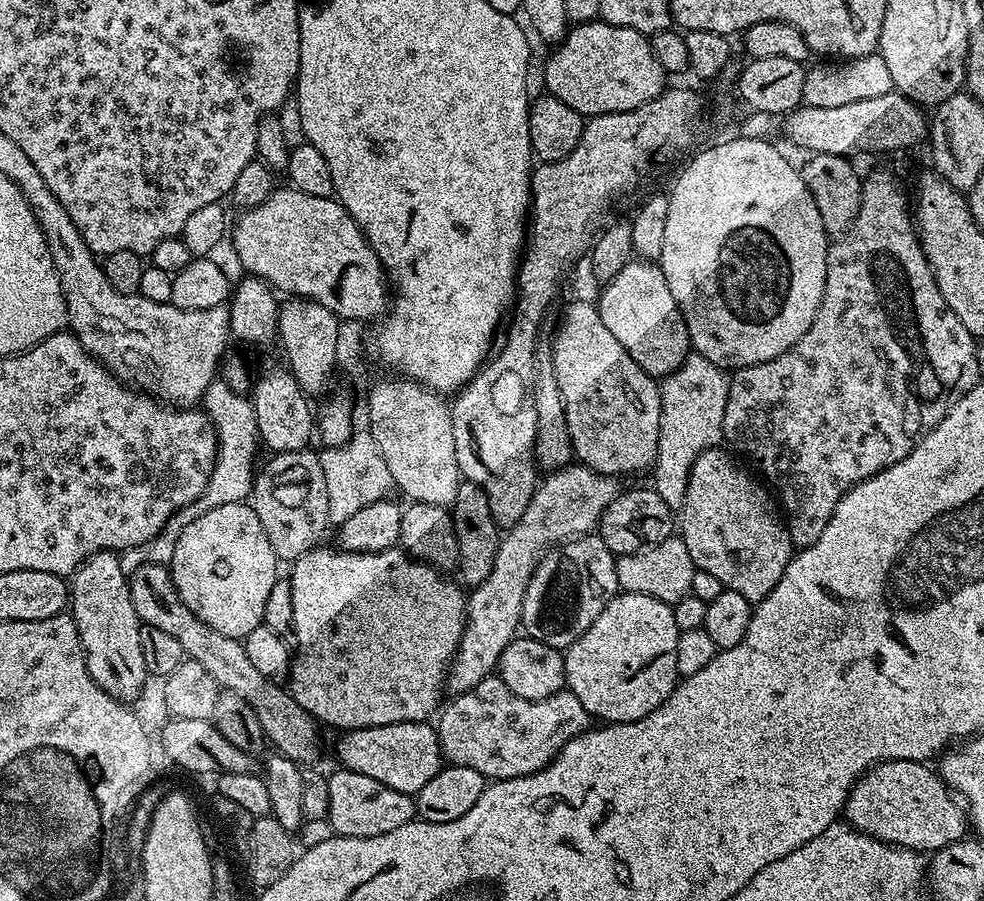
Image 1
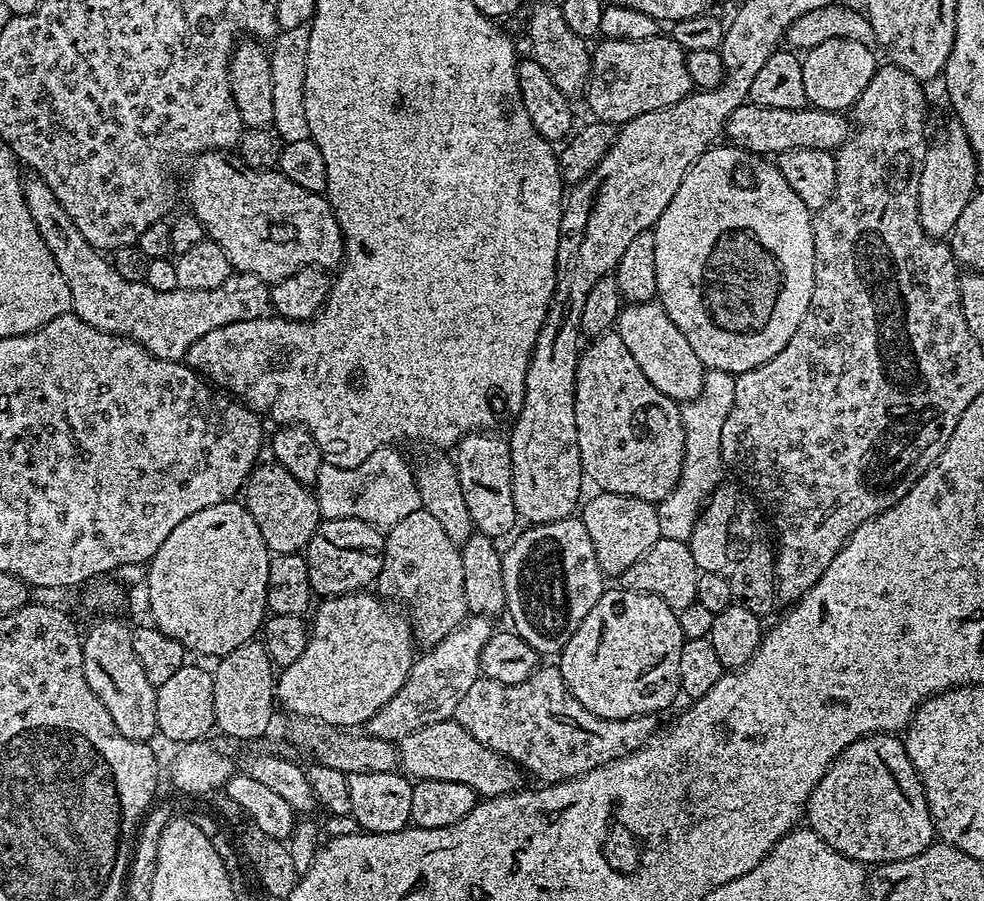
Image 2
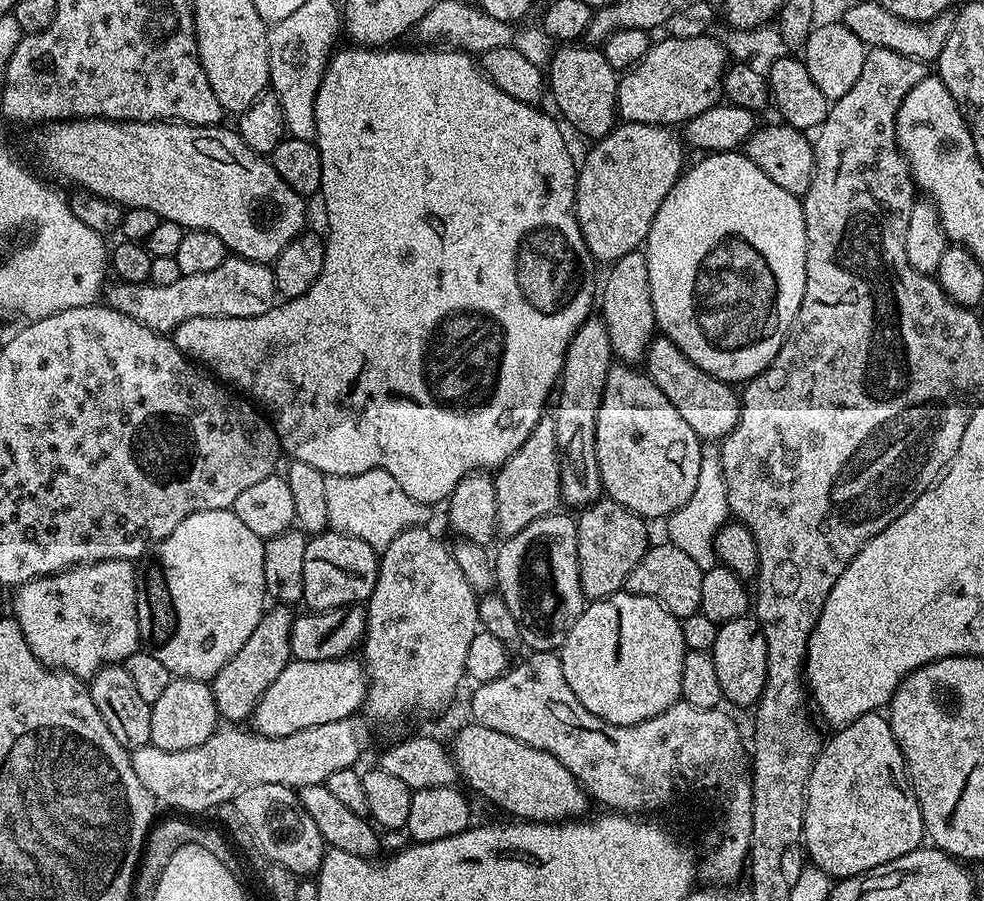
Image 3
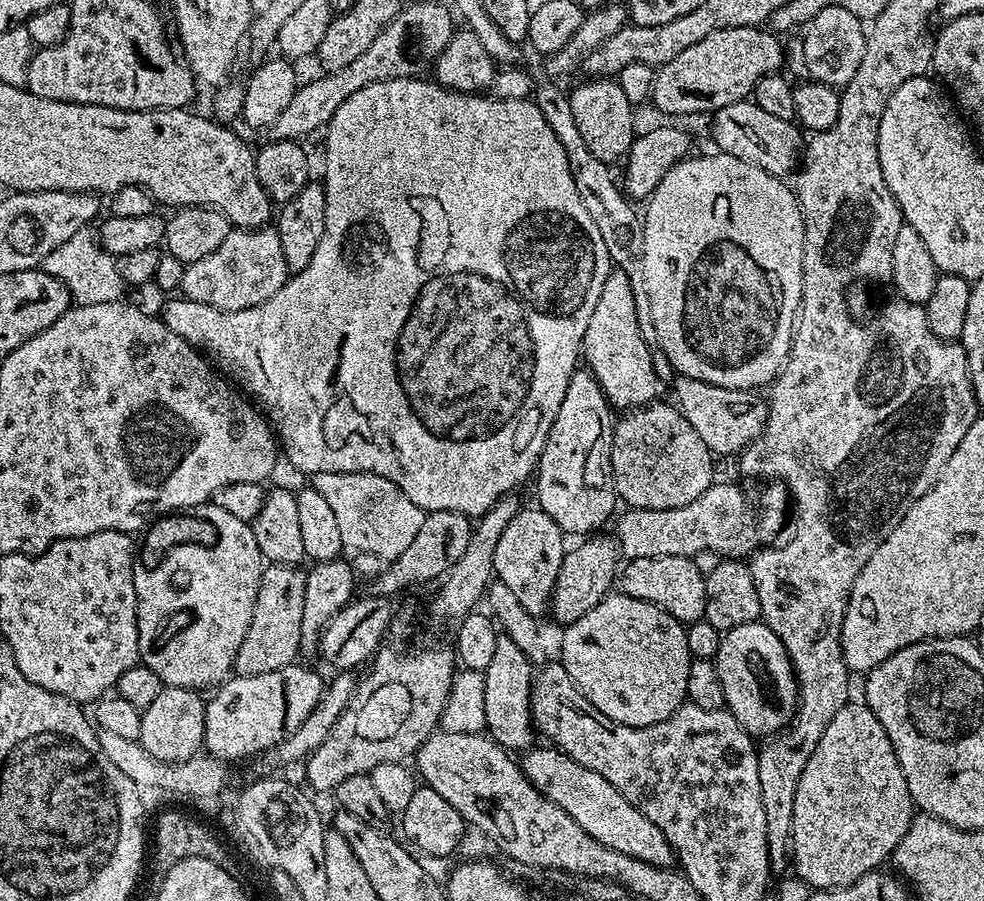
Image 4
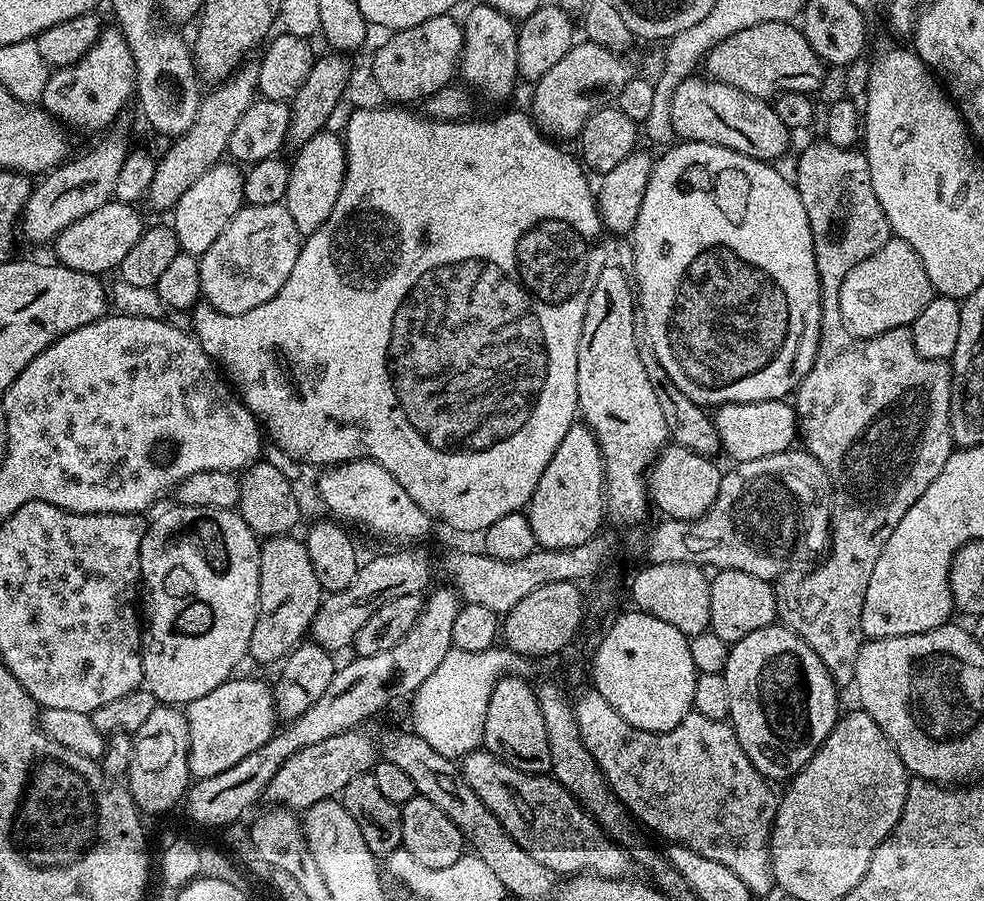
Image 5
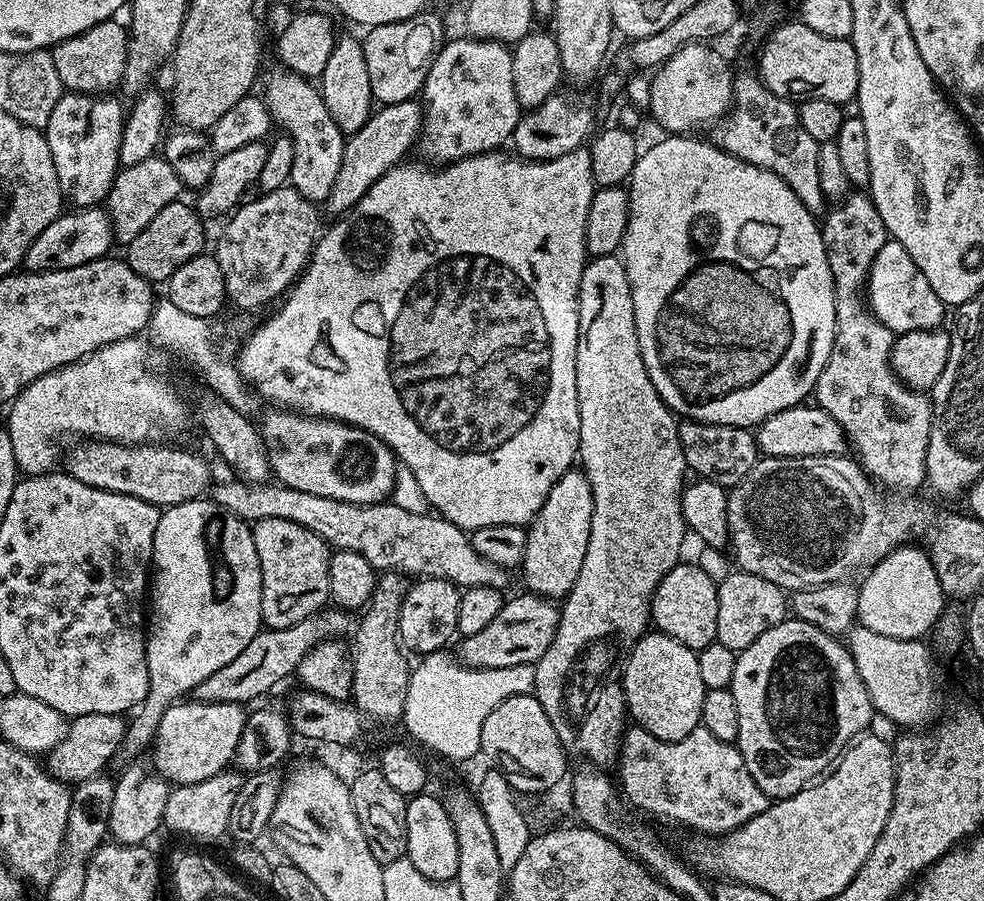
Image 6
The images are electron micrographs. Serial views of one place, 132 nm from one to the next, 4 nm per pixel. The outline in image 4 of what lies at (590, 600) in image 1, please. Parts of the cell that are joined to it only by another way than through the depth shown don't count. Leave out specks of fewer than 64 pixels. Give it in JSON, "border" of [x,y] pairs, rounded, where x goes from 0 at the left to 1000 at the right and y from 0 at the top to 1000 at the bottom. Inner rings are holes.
{"border":[[[547,562],[540,563],[529,563],[522,575],[518,575],[518,584],[510,588],[510,597],[506,597],[506,607],[502,609],[500,633],[503,643],[522,658],[530,674],[539,683],[549,686],[559,675],[563,646],[575,616],[575,592],[563,575],[559,575],[559,570]]]}

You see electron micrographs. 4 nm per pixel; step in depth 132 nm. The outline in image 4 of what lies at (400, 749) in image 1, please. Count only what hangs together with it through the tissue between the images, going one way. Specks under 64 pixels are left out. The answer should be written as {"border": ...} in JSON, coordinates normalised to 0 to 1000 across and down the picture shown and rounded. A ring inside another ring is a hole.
{"border":[[[545,828],[532,836],[534,863],[553,885],[571,895],[571,899],[579,903],[579,908],[583,908],[583,912],[600,926],[600,930],[612,935],[612,939],[620,939],[620,943],[640,948],[640,952],[648,952],[666,963],[683,963],[687,959],[687,947],[681,935],[677,935],[677,926],[673,926],[673,921],[669,921],[669,917],[652,903],[652,899],[644,899],[644,895],[640,895],[640,890],[636,890],[636,886],[632,886],[632,881],[628,881],[628,877],[624,877],[612,859],[596,855],[596,850],[583,846],[564,828],[553,829],[557,830]]]}

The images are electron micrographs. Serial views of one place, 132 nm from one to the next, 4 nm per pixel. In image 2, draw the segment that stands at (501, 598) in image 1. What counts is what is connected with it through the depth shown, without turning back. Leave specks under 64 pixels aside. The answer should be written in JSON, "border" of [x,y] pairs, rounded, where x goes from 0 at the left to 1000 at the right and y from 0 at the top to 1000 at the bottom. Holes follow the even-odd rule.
{"border":[[[477,683],[475,688],[453,704],[449,713],[434,720],[430,725],[432,728],[424,727],[413,757],[409,757],[409,766],[404,766],[404,770],[400,770],[400,775],[396,775],[396,779],[392,779],[392,784],[388,784],[388,788],[374,799],[373,816],[404,824],[413,815],[429,810],[429,806],[441,806],[441,801],[460,798],[465,779],[470,779],[478,761],[489,754],[488,731],[502,700],[500,693],[497,685]]]}

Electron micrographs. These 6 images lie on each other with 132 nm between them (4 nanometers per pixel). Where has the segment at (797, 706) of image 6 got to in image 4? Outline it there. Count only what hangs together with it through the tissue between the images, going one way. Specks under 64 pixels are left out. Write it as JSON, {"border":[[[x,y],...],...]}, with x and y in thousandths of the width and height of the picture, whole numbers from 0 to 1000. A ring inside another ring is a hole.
{"border":[[[775,690],[746,695],[732,707],[727,730],[739,789],[765,819],[784,819],[804,805],[811,780],[809,745],[791,704]]]}

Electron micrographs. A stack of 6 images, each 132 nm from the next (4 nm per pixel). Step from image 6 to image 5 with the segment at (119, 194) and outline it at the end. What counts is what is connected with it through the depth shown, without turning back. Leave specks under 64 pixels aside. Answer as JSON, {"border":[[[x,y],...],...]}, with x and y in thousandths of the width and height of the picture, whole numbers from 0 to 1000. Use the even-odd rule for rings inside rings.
{"border":[[[249,69],[236,81],[230,89],[225,89],[218,94],[215,102],[206,103],[201,127],[197,131],[197,140],[188,151],[176,154],[175,160],[164,172],[159,180],[157,189],[157,200],[152,202],[152,211],[148,219],[149,225],[154,225],[159,231],[174,233],[179,230],[181,220],[209,193],[218,182],[225,181],[229,176],[234,149],[238,149],[238,140],[242,140],[242,131],[250,127],[250,122],[256,117],[258,108],[261,105],[262,82],[264,81],[263,70]]]}

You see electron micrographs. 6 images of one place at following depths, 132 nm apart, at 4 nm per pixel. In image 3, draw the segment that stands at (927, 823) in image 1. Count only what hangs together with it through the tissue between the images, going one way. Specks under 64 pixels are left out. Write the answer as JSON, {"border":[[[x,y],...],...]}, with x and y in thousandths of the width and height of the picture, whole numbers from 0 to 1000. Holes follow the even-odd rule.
{"border":[[[881,790],[845,816],[821,865],[815,933],[820,953],[842,974],[857,974],[936,940],[941,932],[937,899],[901,794]]]}

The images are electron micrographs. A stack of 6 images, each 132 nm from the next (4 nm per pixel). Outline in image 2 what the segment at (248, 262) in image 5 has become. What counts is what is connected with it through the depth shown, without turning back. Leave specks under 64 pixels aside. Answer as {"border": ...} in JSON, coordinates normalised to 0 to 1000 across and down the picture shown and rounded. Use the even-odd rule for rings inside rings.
{"border":[[[28,193],[22,203],[26,233],[30,233],[30,242],[35,242],[35,251],[43,269],[47,269],[51,282],[55,282],[55,291],[59,291],[59,300],[63,300],[67,317],[71,317],[72,345],[83,353],[83,357],[135,377],[166,400],[186,401],[193,384],[197,384],[205,371],[213,371],[213,366],[222,366],[222,362],[260,355],[273,345],[273,316],[253,302],[237,301],[236,306],[230,309],[226,317],[217,317],[217,322],[178,320],[159,324],[146,313],[128,313],[128,309],[116,300],[113,287],[83,264],[83,255],[75,251],[71,238],[63,233],[63,224],[55,220],[55,211],[51,211],[45,200]]]}

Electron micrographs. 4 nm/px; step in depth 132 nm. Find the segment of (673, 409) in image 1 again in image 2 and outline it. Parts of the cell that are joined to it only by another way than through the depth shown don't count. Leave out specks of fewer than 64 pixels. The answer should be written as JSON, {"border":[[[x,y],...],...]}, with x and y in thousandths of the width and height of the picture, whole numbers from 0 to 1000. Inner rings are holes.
{"border":[[[721,410],[709,440],[692,452],[695,477],[693,526],[685,544],[667,560],[672,598],[698,603],[708,582],[711,567],[726,543],[735,534],[736,518],[733,508],[734,472],[746,448],[747,416],[738,412]]]}

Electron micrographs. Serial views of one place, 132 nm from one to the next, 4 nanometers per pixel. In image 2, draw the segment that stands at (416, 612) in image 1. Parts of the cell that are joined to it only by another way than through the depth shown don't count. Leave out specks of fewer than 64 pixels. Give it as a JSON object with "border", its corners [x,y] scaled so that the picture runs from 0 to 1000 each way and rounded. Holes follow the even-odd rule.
{"border":[[[374,655],[335,661],[324,669],[320,671],[322,684],[315,688],[311,721],[307,721],[307,726],[284,747],[278,759],[278,772],[284,785],[286,781],[291,789],[298,790],[298,796],[316,797],[358,810],[373,805],[374,799],[384,792],[384,788],[388,788],[404,766],[409,766],[409,757],[413,757],[421,731],[419,694],[410,678],[401,679],[397,669]]]}

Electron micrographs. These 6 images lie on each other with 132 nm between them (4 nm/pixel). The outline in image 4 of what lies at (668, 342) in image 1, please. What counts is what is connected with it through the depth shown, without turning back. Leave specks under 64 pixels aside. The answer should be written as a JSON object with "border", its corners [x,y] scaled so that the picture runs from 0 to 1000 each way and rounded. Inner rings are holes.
{"border":[[[691,417],[686,423],[686,452],[709,477],[709,486],[717,491],[717,495],[729,507],[744,506],[756,501],[760,494],[771,488],[780,463],[780,446],[771,434],[758,431],[735,431],[717,424],[709,424],[709,420]]]}

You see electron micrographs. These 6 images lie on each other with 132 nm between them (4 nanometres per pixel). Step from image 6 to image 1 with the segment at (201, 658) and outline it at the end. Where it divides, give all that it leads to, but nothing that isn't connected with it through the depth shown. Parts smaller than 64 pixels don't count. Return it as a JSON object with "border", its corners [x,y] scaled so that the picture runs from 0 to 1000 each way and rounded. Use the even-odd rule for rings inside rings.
{"border":[[[252,557],[217,562],[199,578],[193,579],[181,593],[173,625],[175,645],[185,668],[198,684],[205,686],[209,695],[222,699],[222,704],[230,704],[243,711],[247,711],[254,699],[268,691],[270,664],[274,664],[274,655],[283,643],[280,629],[283,623],[274,606],[274,597],[270,597],[270,588],[266,588],[266,579],[262,579],[262,570],[258,570],[255,558]]]}

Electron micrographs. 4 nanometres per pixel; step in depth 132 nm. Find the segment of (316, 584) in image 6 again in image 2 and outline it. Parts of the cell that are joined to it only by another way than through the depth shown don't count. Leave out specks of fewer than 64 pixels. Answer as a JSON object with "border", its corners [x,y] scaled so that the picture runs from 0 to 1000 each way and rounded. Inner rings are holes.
{"border":[[[263,709],[250,711],[242,721],[223,729],[215,746],[220,808],[240,821],[260,821],[272,812],[278,786],[278,738]]]}

